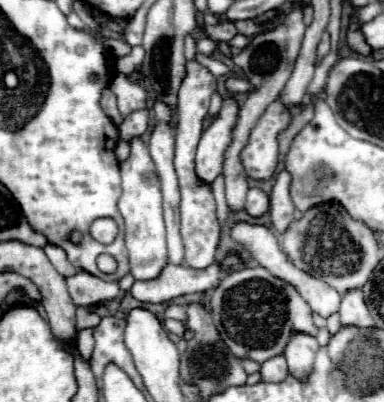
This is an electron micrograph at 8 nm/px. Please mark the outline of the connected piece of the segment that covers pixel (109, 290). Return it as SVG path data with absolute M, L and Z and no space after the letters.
M80 272L76 276L66 278L70 298L76 306L92 306L94 302L112 300L120 294L120 288L116 282L104 282L88 272Z

